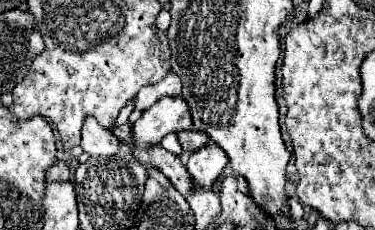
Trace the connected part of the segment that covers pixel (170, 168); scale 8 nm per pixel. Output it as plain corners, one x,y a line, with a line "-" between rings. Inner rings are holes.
155,146
147,152
133,152
133,154
143,164
151,164
151,166
159,168
183,198
189,198
193,194
193,180
191,180
187,168
181,164
179,156
163,150
161,146

